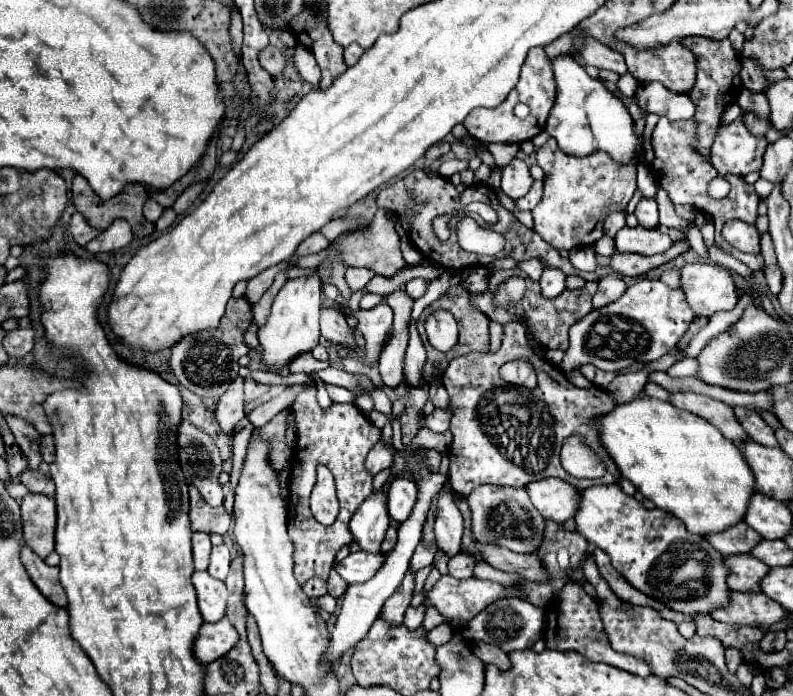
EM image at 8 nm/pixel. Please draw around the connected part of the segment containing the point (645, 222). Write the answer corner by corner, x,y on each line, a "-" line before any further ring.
640,199
634,215
638,219
638,225
642,225
646,229
656,229
660,225
658,223
658,205
654,199

